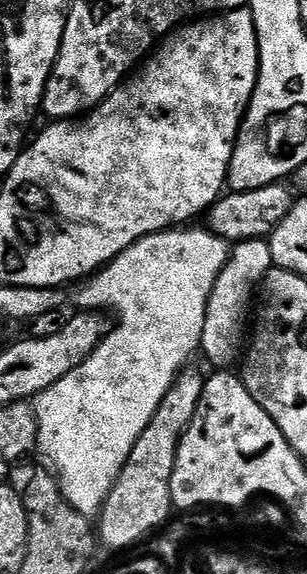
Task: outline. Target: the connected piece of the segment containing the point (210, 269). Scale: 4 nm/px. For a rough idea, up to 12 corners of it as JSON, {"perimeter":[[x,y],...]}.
{"perimeter":[[145,236],[81,285],[118,325],[33,401],[64,498],[101,513],[199,351],[231,245]]}

